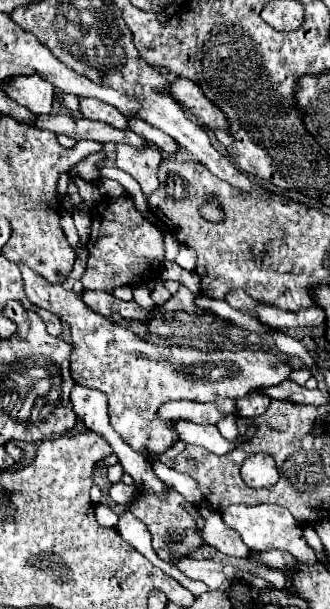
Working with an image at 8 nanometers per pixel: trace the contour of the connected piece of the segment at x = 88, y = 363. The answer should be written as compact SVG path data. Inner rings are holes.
M18 264L18 266L22 270L24 292L26 292L28 300L32 304L36 304L38 308L54 312L66 324L70 324L70 330L72 330L70 372L72 372L72 376L74 376L74 368L76 368L80 372L80 378L84 378L84 382L78 382L78 384L88 386L88 388L98 388L108 396L108 416L110 416L112 428L122 436L122 440L126 444L130 444L134 450L138 450L144 456L146 456L146 452L150 452L150 454L164 452L166 448L170 448L170 444L174 444L178 440L178 436L172 430L172 424L166 420L160 420L156 416L156 410L160 404L164 404L168 400L206 402L206 400L216 400L216 398L240 398L240 396L252 392L254 388L270 388L274 384L280 384L282 380L288 380L290 374L294 372L294 368L288 362L284 362L276 354L270 354L264 350L258 350L258 352L252 352L252 350L200 352L200 350L194 350L188 346L164 346L164 344L156 344L152 340L142 340L142 338L134 336L130 330L126 330L124 326L118 326L114 322L110 322L108 318L92 312L82 300L78 300L78 294L64 290L62 284L50 284L42 276L34 274L30 268L26 268L22 264ZM74 316L78 316L82 320L78 320L74 324Z

